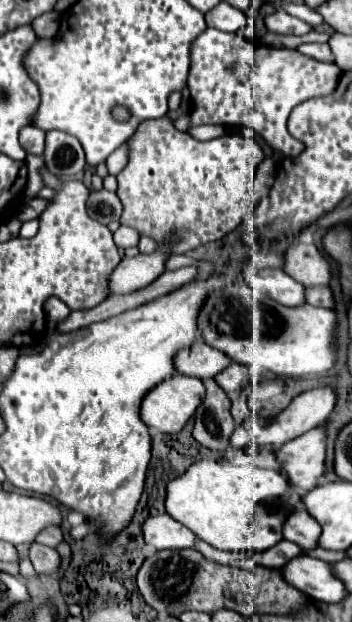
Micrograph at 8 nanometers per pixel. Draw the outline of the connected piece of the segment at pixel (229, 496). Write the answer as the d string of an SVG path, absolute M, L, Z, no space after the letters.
M196 461L184 475L176 477L168 485L166 493L166 511L176 521L194 531L202 541L220 549L220 551L268 551L278 545L282 537L284 523L290 513L300 505L302 497L296 487L286 479L282 471L260 469L256 465L232 465L220 461Z

